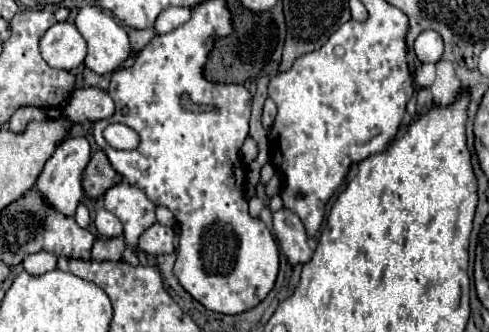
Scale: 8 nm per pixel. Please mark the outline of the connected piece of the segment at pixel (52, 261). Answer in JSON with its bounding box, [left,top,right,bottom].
[22,252,58,274]

